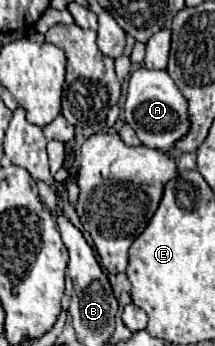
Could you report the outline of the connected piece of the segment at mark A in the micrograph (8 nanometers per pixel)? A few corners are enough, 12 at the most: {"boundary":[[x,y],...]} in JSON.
{"boundary":[[140,66],[124,116],[144,146],[170,152],[190,130],[166,70]]}

